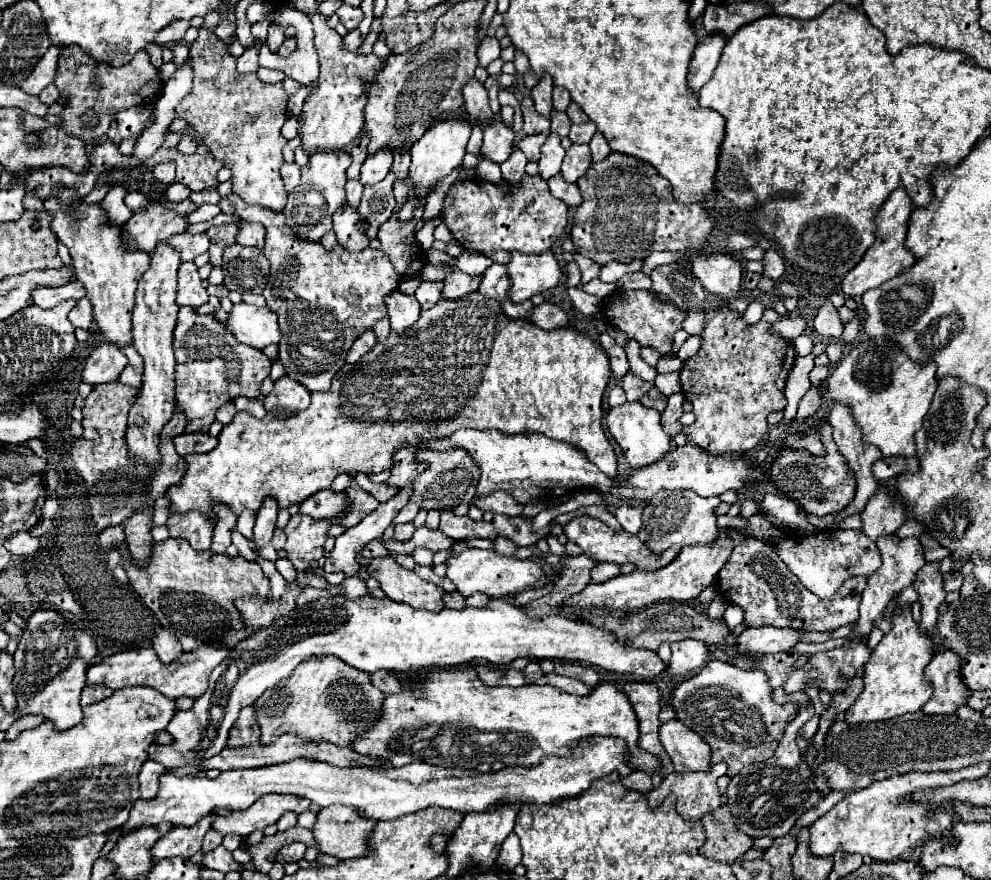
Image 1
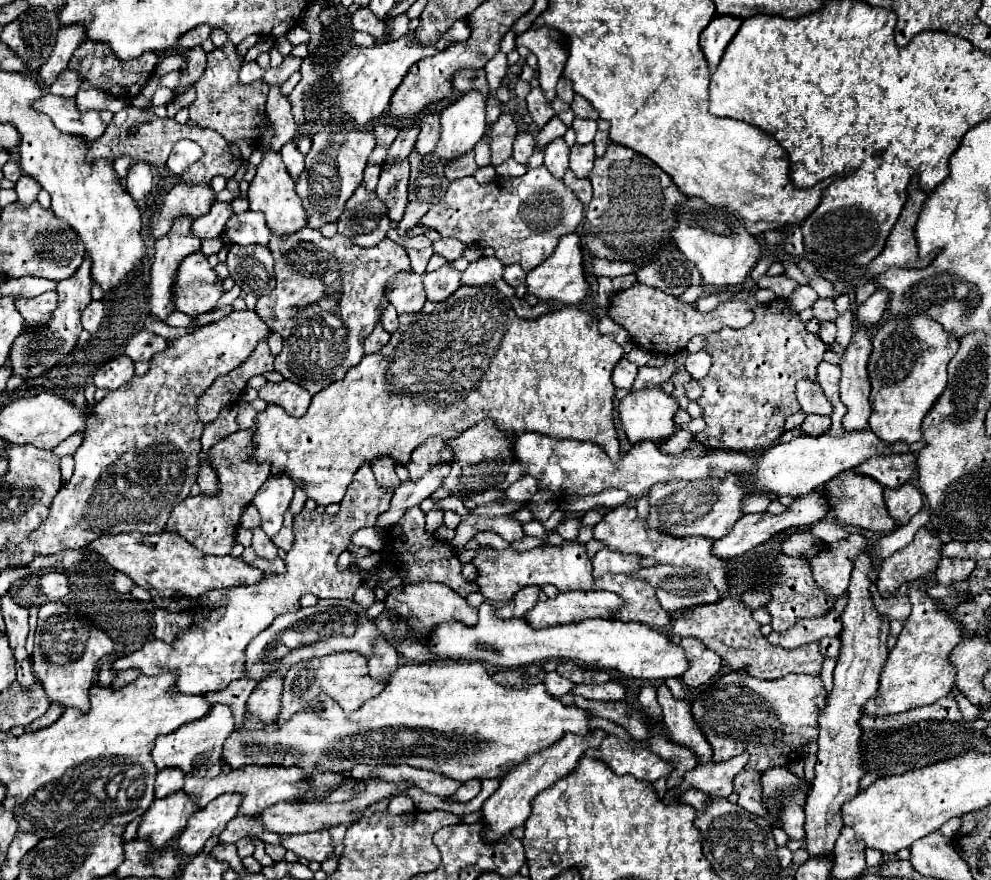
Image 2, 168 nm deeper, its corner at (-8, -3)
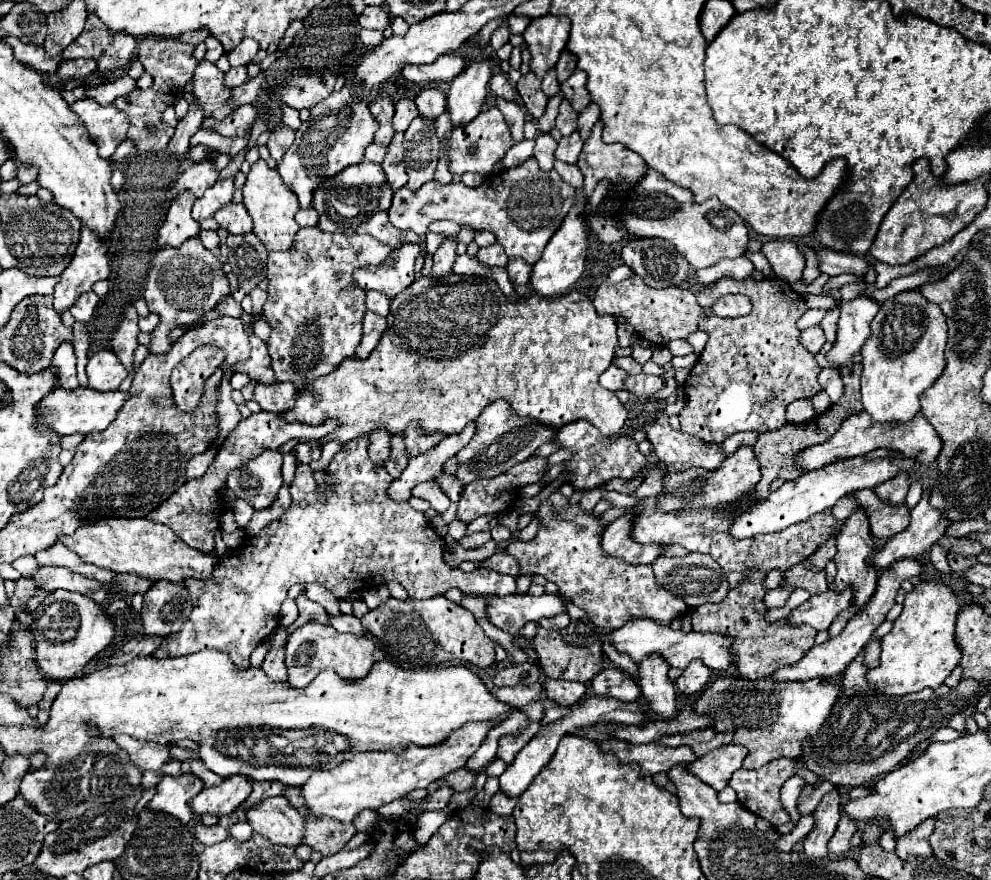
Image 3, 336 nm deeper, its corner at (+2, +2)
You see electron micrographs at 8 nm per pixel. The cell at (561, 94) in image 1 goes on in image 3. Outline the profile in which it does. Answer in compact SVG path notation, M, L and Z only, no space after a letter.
M562 51L558 63L556 63L556 75L558 75L558 81L564 83L576 69L576 57L570 53L570 51Z

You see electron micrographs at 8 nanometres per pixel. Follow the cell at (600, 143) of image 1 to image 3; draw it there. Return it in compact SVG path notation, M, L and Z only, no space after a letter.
M590 103L582 113L578 113L578 133L584 141L590 137L590 131L598 119L600 119L600 111L596 103Z

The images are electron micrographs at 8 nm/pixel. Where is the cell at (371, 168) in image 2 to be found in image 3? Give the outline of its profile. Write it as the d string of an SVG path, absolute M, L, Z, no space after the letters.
M372 143L368 149L366 149L366 159L368 161L374 161L374 163L382 163L384 161L384 155L386 155L386 147L380 147L380 145L376 145L376 143Z

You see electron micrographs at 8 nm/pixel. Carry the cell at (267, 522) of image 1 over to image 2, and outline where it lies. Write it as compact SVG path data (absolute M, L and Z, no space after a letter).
M270 476L254 496L252 504L258 508L262 516L262 530L268 538L276 536L282 528L282 518L278 516L284 516L292 496L294 482L288 476Z

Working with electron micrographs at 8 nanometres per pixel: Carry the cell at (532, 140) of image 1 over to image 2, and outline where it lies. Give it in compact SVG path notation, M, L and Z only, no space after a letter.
M554 116L554 118L552 118L552 120L538 132L538 136L536 136L536 144L538 144L538 148L544 150L546 144L550 144L552 140L564 136L566 130L568 130L568 128L562 124L562 120L558 120L558 118Z

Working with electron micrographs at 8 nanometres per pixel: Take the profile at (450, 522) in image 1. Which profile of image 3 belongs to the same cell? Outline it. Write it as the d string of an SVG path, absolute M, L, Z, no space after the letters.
M482 531L482 533L472 533L472 535L466 535L460 543L464 549L478 549L482 547L484 543L488 543L492 537L490 537L490 531Z

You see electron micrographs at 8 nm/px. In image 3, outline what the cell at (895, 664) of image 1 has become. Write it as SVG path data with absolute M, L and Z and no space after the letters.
M924 581L906 595L902 615L894 621L894 629L882 637L880 667L866 673L868 681L878 693L906 695L918 693L926 687L936 689L960 665L960 647L956 647L956 615L960 611L960 599L950 585Z

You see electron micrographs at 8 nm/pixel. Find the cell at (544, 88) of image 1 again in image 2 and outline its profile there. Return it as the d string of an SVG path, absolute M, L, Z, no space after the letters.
M530 28L516 36L516 46L526 46L538 56L538 71L540 86L546 96L546 102L556 98L556 84L564 70L568 52L562 46L560 34L552 32L550 28Z

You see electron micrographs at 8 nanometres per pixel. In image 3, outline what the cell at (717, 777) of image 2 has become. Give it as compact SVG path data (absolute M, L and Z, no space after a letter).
M722 745L714 751L698 757L686 769L688 769L688 773L702 779L706 785L714 787L716 791L722 791L728 785L732 773L742 767L742 761L746 755L748 755L746 747Z

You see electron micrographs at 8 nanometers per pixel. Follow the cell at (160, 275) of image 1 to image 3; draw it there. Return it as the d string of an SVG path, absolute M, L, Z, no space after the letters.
M180 193L178 197L174 197L166 221L160 229L158 235L158 245L172 245L178 247L180 243L184 243L186 239L198 235L200 231L200 223L196 219L192 219L192 205L194 205L196 197L192 193Z

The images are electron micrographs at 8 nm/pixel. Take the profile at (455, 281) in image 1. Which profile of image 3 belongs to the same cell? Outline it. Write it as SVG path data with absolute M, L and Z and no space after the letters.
M498 243L488 245L488 247L482 247L482 249L478 251L476 259L478 259L480 263L484 263L486 267L494 267L494 265L496 265L496 267L506 267L506 263L508 263L508 257L506 257L506 253L504 253L504 247L498 245Z

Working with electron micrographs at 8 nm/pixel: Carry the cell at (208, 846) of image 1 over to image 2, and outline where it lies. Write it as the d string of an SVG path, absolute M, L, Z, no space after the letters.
M238 814L236 818L232 818L218 838L222 844L234 844L236 840L246 838L246 836L258 836L268 844L280 844L282 840L282 836L278 834L262 830L262 826L256 822L254 816L244 816L244 814Z

